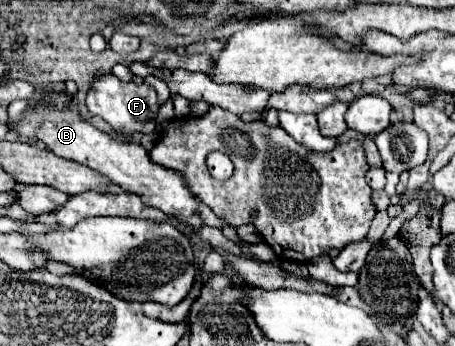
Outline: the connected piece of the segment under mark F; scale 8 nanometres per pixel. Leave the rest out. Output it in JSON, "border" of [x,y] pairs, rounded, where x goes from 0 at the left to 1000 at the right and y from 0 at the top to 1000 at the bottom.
{"border":[[[244,208],[213,214],[200,237],[200,254],[191,260],[191,318],[204,335],[222,335],[231,353],[240,353],[253,376],[270,376],[279,387],[310,382],[327,387],[341,382],[341,341],[349,324],[349,289],[341,272],[341,254],[323,243],[297,243],[297,237],[266,237]]]}

